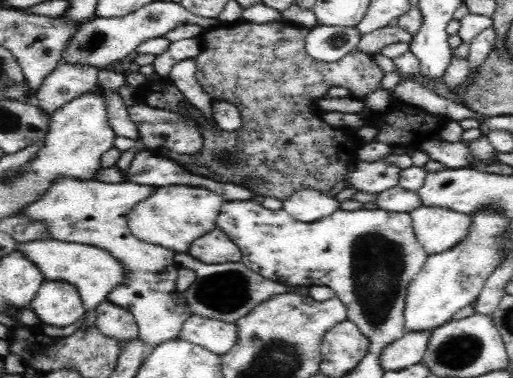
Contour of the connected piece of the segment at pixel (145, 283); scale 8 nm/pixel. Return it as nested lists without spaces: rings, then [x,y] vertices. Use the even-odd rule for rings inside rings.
[[[61,176],[51,182],[48,191],[38,201],[22,211],[30,219],[45,223],[54,240],[100,247],[124,266],[127,278],[122,285],[110,291],[107,300],[122,306],[134,316],[138,337],[150,346],[176,339],[185,321],[193,314],[185,292],[176,288],[180,268],[176,253],[137,239],[127,224],[132,208],[143,199],[148,199],[156,188],[134,182],[101,183],[94,179]]]

